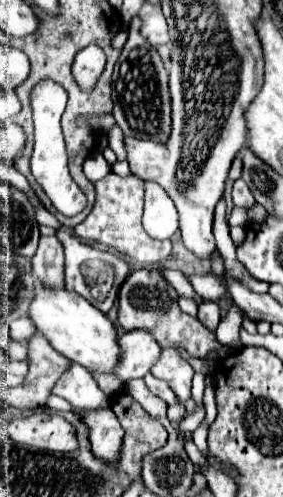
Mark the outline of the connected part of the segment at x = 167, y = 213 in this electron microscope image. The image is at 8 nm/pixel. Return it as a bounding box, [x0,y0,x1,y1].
[142,181,178,239]

